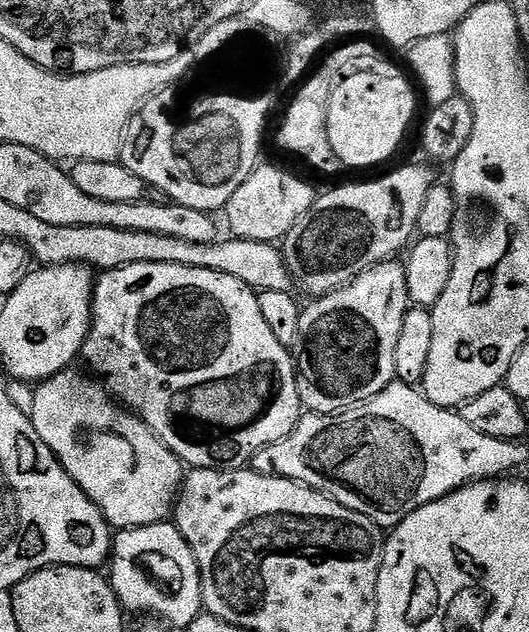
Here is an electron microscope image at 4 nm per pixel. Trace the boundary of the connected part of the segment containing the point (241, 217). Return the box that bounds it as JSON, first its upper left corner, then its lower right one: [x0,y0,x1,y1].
[225,162,317,244]

